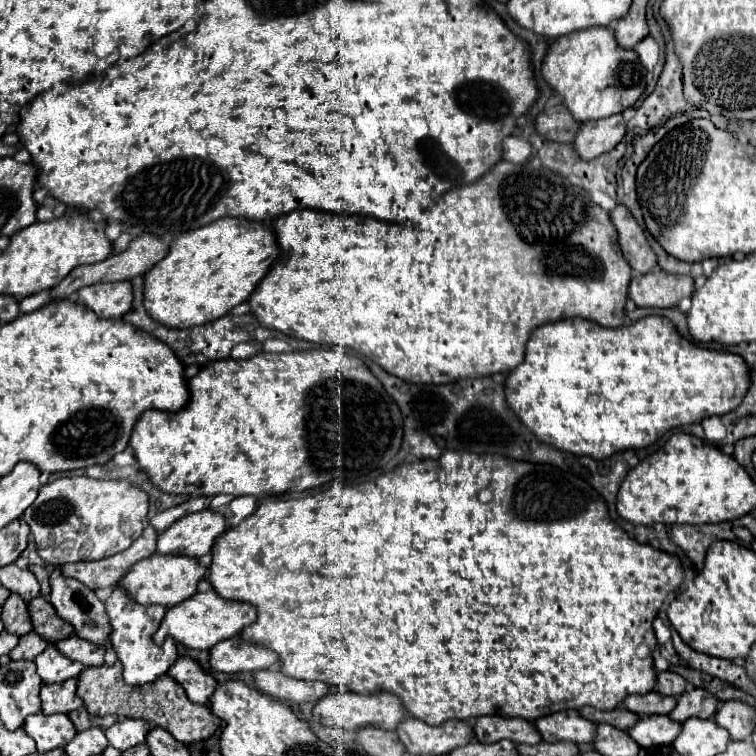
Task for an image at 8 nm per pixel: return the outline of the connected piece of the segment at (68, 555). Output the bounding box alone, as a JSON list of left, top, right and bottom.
[22,476,148,566]

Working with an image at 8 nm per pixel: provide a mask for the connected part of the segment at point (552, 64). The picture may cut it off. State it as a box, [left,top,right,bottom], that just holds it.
[542,28,646,122]

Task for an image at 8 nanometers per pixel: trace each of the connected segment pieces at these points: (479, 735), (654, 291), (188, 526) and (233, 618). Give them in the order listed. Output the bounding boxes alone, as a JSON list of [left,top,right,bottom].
[[472,716,538,744],[628,270,694,308],[156,510,226,556],[154,592,256,650]]

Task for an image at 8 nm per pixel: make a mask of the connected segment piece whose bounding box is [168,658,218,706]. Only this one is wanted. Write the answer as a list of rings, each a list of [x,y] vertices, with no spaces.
[[[178,658],[178,662],[168,670],[168,676],[174,678],[188,694],[194,704],[210,706],[210,698],[218,688],[218,682],[204,672],[192,658]]]

